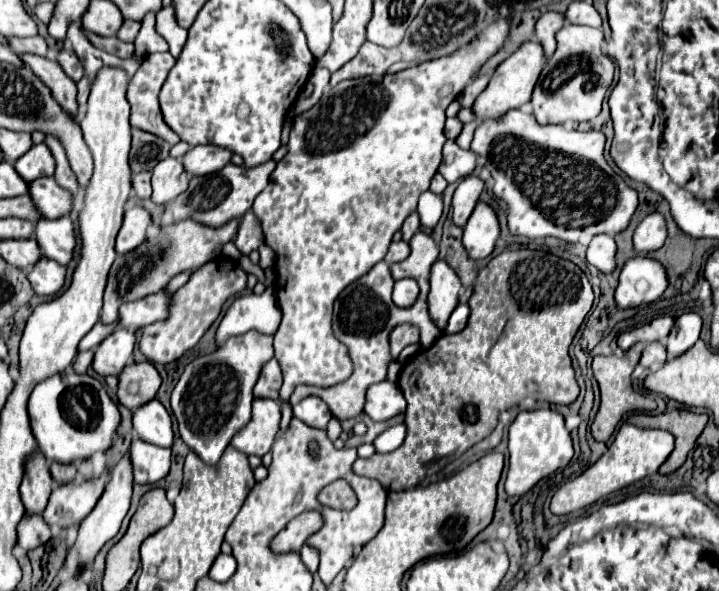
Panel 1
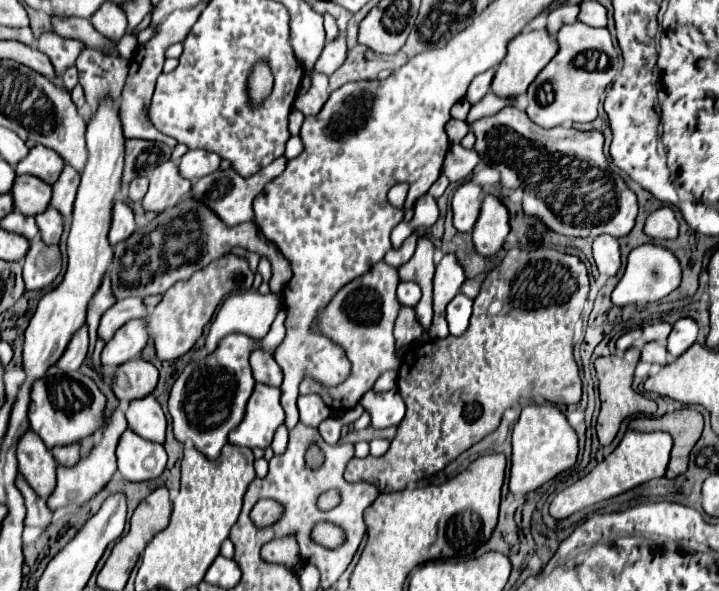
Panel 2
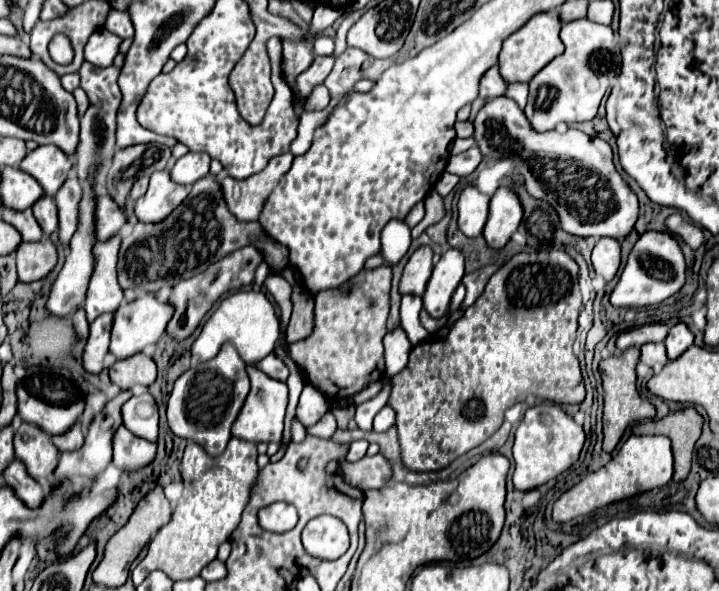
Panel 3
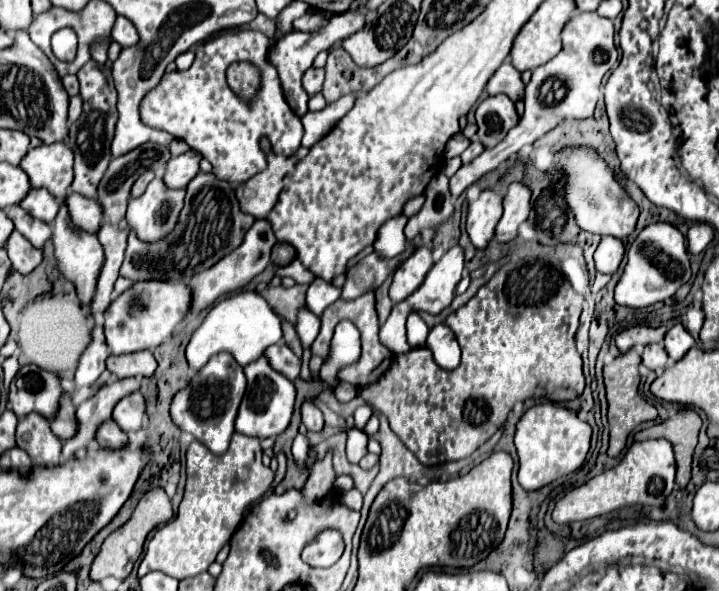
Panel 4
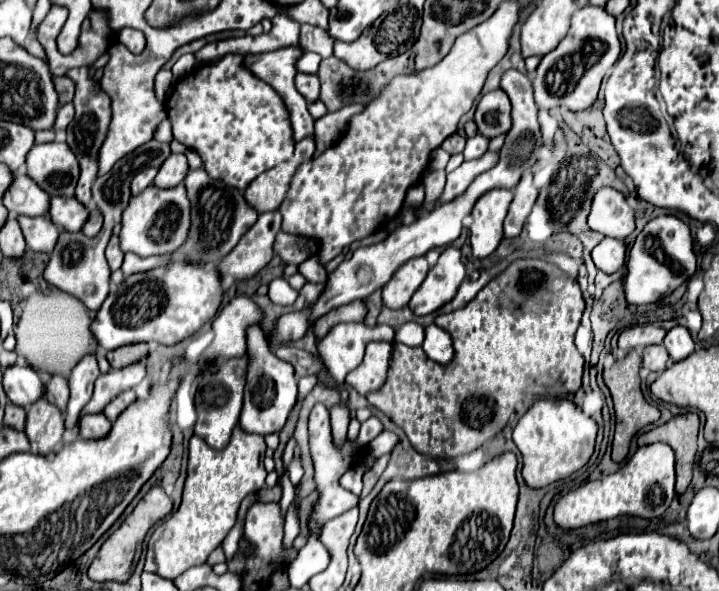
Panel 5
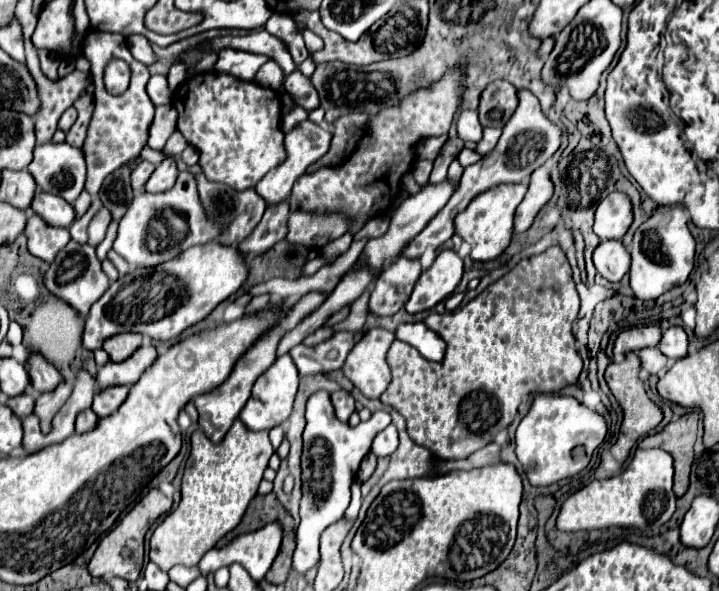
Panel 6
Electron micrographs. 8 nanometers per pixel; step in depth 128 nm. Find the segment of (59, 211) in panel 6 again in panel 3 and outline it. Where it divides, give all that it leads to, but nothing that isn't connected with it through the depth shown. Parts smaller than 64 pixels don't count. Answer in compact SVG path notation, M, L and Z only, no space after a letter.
M96 192L96 228L94 228L96 240L100 240L100 242L108 240L124 224L126 224L124 212L116 206L116 202L108 194Z

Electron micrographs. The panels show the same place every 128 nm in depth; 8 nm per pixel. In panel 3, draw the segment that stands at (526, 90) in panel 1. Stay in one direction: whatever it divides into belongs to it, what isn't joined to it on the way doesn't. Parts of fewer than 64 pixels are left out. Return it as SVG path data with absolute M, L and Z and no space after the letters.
M550 10L550 12L538 12L520 30L508 36L500 52L500 74L504 76L504 80L510 84L530 82L538 70L542 70L552 58L560 56L564 52L564 44L560 42L558 32L560 32L560 16L556 10Z

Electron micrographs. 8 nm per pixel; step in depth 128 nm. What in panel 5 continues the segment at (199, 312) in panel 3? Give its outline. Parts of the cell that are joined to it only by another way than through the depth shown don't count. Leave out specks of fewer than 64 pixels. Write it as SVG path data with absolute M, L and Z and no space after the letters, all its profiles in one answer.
M264 212L258 216L256 224L240 238L240 244L218 264L222 276L232 276L244 280L260 272L274 256L272 244L280 232L282 216L280 212Z

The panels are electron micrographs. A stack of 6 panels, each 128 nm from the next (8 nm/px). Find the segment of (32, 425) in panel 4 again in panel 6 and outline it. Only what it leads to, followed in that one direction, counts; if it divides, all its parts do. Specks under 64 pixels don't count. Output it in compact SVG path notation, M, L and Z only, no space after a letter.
M62 380L62 384L58 384L54 392L46 392L46 394L38 396L34 412L40 418L40 426L44 432L50 430L50 420L64 406L64 402L68 400L70 394L72 394L72 384L68 380Z

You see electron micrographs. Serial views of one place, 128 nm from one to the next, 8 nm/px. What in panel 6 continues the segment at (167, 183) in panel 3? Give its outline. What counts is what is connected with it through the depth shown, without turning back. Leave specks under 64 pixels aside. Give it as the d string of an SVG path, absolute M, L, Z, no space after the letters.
M180 172L176 184L162 194L140 194L134 198L126 214L120 218L118 236L114 240L114 252L120 254L130 266L156 266L176 258L180 252L194 244L206 244L216 240L224 226L210 218L200 204L196 178L192 172Z

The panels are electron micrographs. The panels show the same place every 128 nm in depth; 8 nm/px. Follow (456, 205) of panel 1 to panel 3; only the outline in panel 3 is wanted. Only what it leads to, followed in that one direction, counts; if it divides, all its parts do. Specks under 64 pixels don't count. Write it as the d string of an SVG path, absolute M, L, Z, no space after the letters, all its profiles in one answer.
M468 186L458 200L458 226L468 238L482 234L488 220L490 196L482 194L476 186Z

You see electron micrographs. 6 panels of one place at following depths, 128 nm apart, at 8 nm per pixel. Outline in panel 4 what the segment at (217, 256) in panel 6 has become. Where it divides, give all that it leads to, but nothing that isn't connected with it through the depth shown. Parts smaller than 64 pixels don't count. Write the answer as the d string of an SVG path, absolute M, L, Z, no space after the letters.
M146 280L134 282L122 292L106 310L104 334L112 354L132 354L146 348L156 348L172 338L178 324L184 322L192 306L190 288L184 282L170 280Z

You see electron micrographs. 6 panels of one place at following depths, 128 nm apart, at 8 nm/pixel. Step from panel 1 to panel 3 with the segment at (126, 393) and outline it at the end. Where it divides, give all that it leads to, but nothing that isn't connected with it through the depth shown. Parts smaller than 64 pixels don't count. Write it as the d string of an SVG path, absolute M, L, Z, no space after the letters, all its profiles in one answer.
M134 354L132 358L116 360L110 366L110 378L122 390L132 390L136 386L150 386L156 380L156 364L146 354Z

